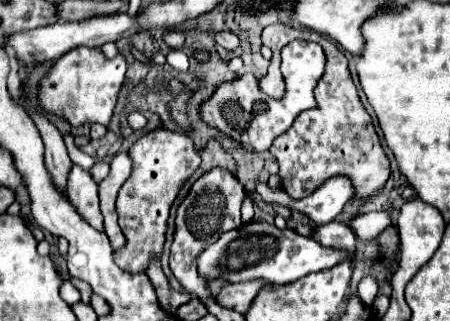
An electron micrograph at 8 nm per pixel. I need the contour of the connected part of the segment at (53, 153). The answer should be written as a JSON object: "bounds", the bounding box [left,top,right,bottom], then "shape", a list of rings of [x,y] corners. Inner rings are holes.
{"bounds":[30,113,72,195],"shape":[[[30,113],[30,117],[34,119],[42,141],[44,141],[44,163],[48,167],[48,173],[52,175],[52,181],[64,191],[64,195],[68,193],[66,185],[68,185],[68,167],[72,167],[72,161],[68,157],[66,145],[64,145],[64,137],[58,133],[58,129],[42,115],[42,113]]]}

